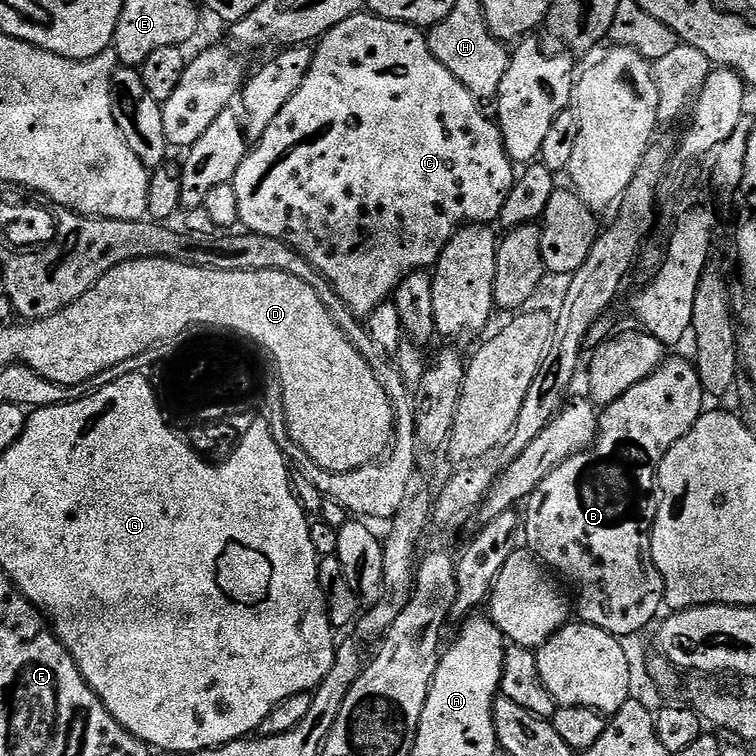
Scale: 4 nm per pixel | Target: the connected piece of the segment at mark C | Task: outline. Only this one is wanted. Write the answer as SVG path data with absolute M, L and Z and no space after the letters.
M361 14L359 16L351 16L346 18L346 22L338 22L338 26L334 26L334 30L330 30L325 36L321 36L315 45L312 54L312 65L306 74L306 78L302 82L302 86L298 86L298 90L290 98L290 102L286 102L286 106L282 106L282 114L278 114L278 118L274 118L274 122L270 122L270 127L266 129L266 134L262 134L260 140L255 141L254 147L244 157L242 166L238 166L236 177L232 179L234 186L234 194L238 194L238 214L240 215L240 224L247 231L254 234L262 234L266 238L278 238L278 242L289 244L295 248L297 252L302 253L304 257L311 262L322 275L330 281L334 286L334 290L342 298L342 302L346 302L346 306L352 310L357 318L367 318L372 311L382 303L385 303L395 293L396 287L400 285L401 278L408 272L418 272L421 270L431 269L442 254L442 250L446 250L446 242L452 237L453 232L457 228L466 224L486 224L491 225L493 222L499 221L500 211L506 202L506 198L512 189L512 183L516 181L518 172L512 163L512 159L508 157L506 146L502 142L502 134L500 133L500 125L490 122L490 116L483 112L481 101L476 99L474 94L470 94L470 90L466 90L466 86L462 86L462 82L458 82L458 78L454 78L454 74L450 74L450 70L446 70L446 66L442 66L442 62L438 62L438 58L434 58L434 54L430 54L430 46L428 45L428 37L421 29L402 22L394 22L387 20L381 16L371 14Z

